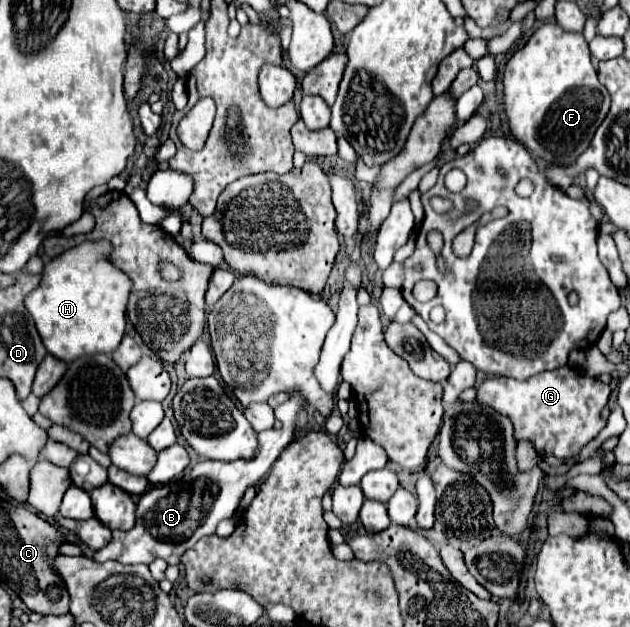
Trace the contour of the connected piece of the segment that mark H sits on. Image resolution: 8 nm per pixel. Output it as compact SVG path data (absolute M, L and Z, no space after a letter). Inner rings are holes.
M82 243L50 259L42 271L42 283L26 297L26 309L48 353L62 361L74 361L90 353L112 353L126 329L126 303L130 279L106 259L110 243Z

